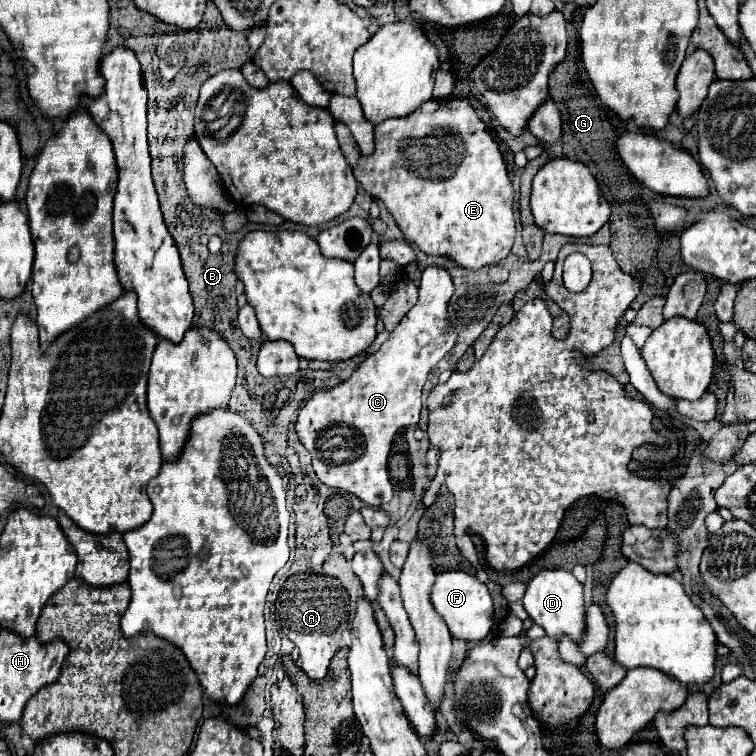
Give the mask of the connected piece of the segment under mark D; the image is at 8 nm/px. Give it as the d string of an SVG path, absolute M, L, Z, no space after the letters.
M547 569L537 573L529 583L527 583L527 591L523 597L523 605L525 611L529 613L529 617L545 629L545 633L559 641L561 637L569 637L575 643L583 641L585 635L585 599L583 599L583 585L575 579L575 575L571 571L563 571L563 569Z

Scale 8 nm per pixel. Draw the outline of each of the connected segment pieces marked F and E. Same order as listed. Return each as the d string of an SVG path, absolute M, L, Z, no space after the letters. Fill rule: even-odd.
M446 571L437 574L437 581L433 585L431 601L435 609L445 619L451 635L465 641L481 641L489 635L493 627L493 599L489 595L489 589L485 583L477 581L477 577L465 573L465 571Z
M447 97L447 99L429 99L425 101L423 105L419 105L413 113L409 113L407 117L399 117L399 119L387 119L379 125L375 125L375 153L371 155L361 155L359 161L355 163L353 167L353 173L355 173L355 179L361 183L361 187L373 197L373 199L379 199L385 209L393 215L393 219L397 221L397 225L401 227L405 239L413 241L417 249L425 251L427 255L441 255L441 257L449 257L455 261L455 265L463 267L463 269L481 269L485 265L493 265L493 263L499 263L501 259L505 259L513 247L513 241L515 241L515 215L513 215L513 197L515 197L515 191L513 191L513 185L511 185L511 179L507 175L507 167L505 167L505 161L503 161L503 155L499 151L499 145L495 143L495 139L487 133L485 129L485 123L477 117L475 109L469 105L469 101L465 99L453 99L453 97Z

